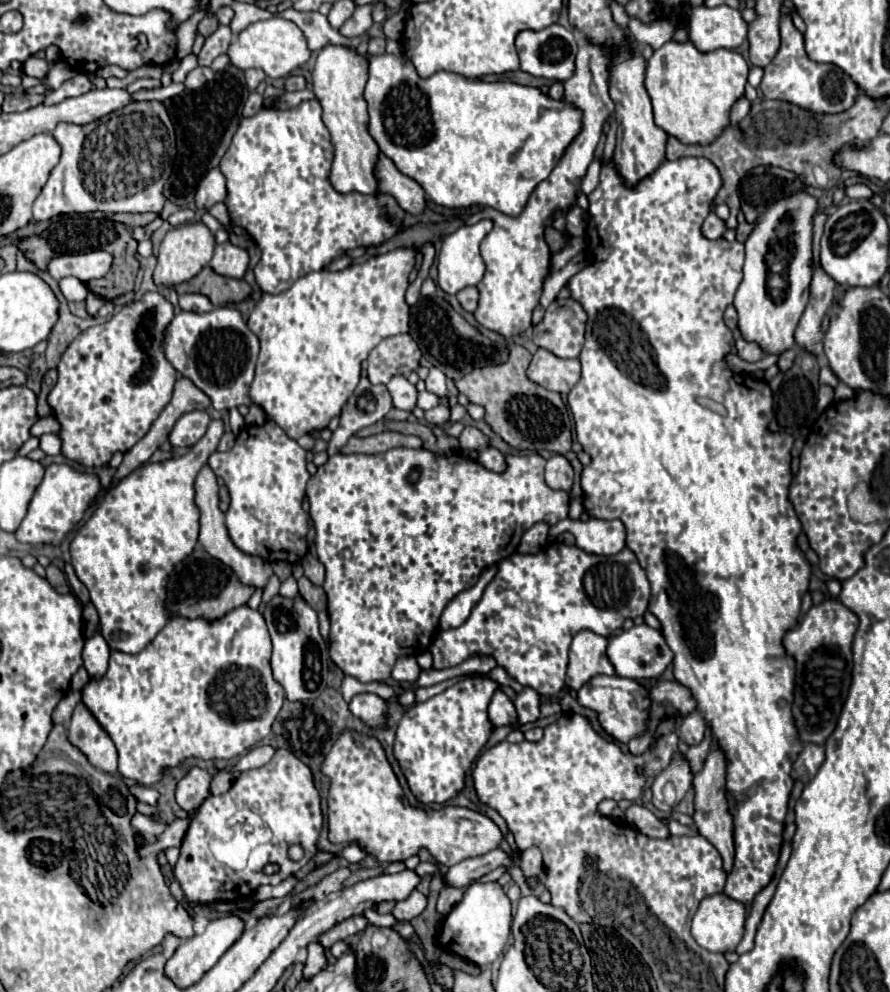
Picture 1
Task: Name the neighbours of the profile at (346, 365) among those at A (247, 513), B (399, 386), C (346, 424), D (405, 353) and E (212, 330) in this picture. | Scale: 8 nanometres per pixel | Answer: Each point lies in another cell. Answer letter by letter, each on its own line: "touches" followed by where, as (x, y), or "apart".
A: touches (282, 429)
B: apart
C: touches (352, 393)
D: touches (383, 339)
E: touches (256, 360)

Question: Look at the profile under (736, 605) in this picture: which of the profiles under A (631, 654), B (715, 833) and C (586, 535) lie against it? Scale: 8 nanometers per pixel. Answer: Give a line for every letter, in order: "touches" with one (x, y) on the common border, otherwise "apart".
A: touches (668, 646)
B: touches (727, 803)
C: touches (614, 519)

